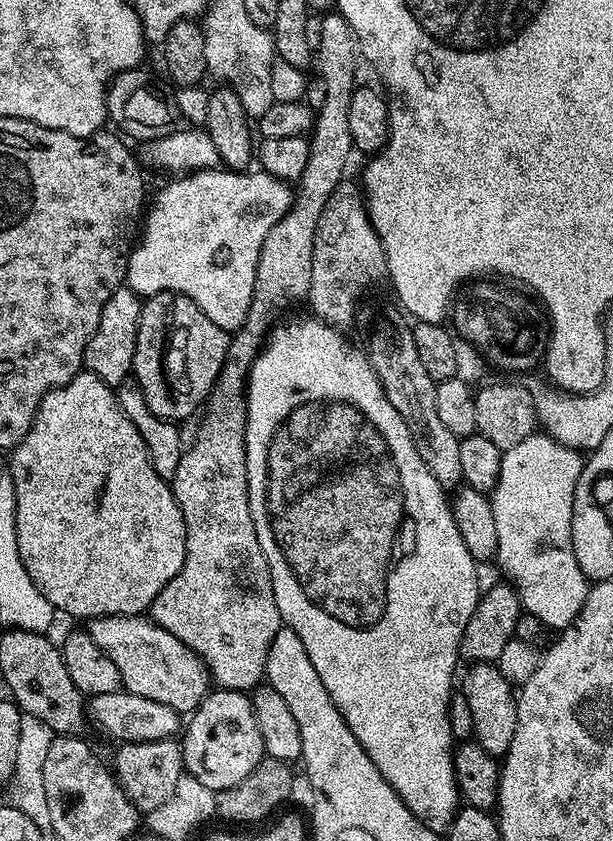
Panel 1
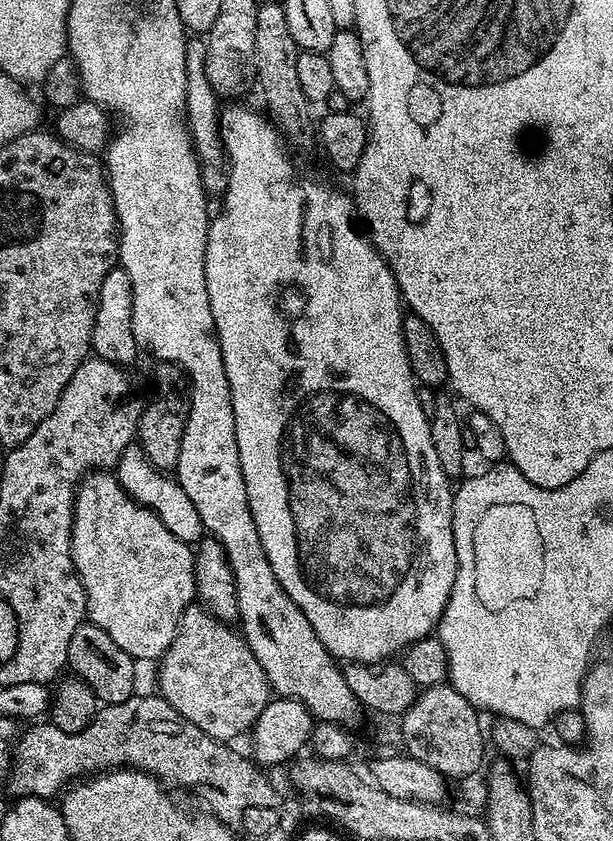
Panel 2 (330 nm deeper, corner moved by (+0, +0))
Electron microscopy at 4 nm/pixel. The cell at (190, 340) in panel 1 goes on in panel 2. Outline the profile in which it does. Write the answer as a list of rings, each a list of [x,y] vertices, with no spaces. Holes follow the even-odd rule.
[[[160,362],[155,365],[156,377],[152,380],[152,397],[147,397],[140,411],[138,443],[146,458],[160,472],[171,473],[178,466],[178,454],[182,450],[182,434],[188,421],[190,392],[186,387],[186,377],[177,365]]]

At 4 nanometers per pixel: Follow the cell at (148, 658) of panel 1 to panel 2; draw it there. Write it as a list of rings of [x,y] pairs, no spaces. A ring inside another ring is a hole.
[[[193,602],[182,614],[174,642],[170,642],[170,646],[158,661],[159,695],[163,696],[166,702],[170,702],[170,706],[174,706],[174,710],[178,710],[182,718],[194,722],[198,730],[210,734],[210,738],[225,742],[235,741],[235,736],[240,736],[243,732],[245,735],[256,723],[270,699],[268,679],[262,666],[258,666],[258,658],[254,658],[243,635],[232,628],[235,627],[212,615],[203,604]]]

